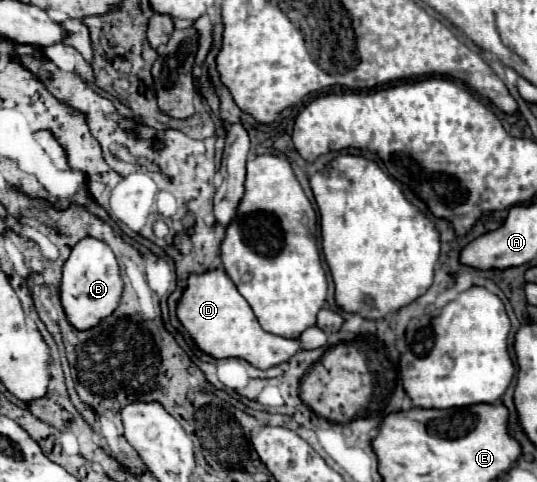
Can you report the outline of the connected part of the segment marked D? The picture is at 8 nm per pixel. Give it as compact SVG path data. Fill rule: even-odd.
M209 270L209 272L203 272L203 274L191 274L189 276L189 286L187 286L187 290L183 292L183 296L177 304L177 316L183 322L183 326L187 328L187 332L191 334L191 338L195 340L195 344L203 352L211 354L213 358L231 358L231 356L235 356L235 358L247 360L255 368L267 370L269 366L277 366L277 364L287 362L291 356L295 356L301 350L299 338L275 336L275 334L269 334L261 328L261 324L259 324L257 316L253 314L249 302L239 294L237 286L233 284L233 280L227 276L225 270Z

